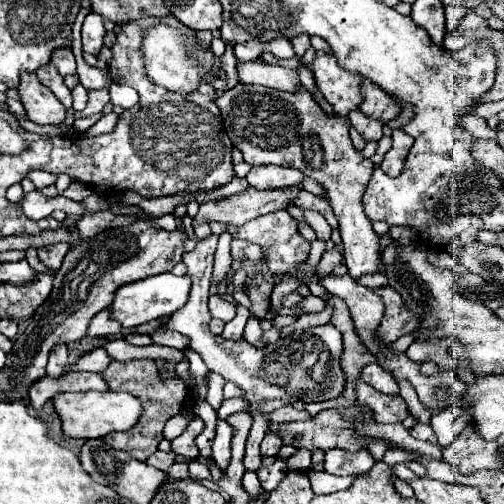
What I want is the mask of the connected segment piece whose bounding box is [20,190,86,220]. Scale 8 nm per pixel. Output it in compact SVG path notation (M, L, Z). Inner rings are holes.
M34 190L30 194L24 194L20 204L22 204L22 210L32 220L42 220L42 218L50 216L54 210L64 210L66 214L78 214L78 216L82 216L86 212L82 202L74 202L74 200L68 200L64 196L48 198L42 192L38 192L38 190Z

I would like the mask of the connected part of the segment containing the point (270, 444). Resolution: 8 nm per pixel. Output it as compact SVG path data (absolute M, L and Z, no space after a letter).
M266 434L266 438L262 440L262 446L260 446L260 452L262 452L262 456L276 456L280 448L282 448L282 440L276 434Z

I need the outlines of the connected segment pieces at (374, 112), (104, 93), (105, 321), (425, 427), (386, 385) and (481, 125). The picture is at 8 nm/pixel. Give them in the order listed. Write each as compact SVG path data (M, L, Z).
M364 80L362 92L364 92L364 102L358 108L362 114L382 122L390 122L398 116L400 102L390 98L390 94L386 94L382 88L378 88L376 84L370 84L370 80Z
M102 88L102 90L88 90L88 104L82 112L76 112L76 118L84 118L84 116L92 116L92 114L98 114L102 112L102 108L110 102L110 94L108 94L108 88Z
M102 310L90 320L86 336L98 338L98 336L108 336L108 334L118 334L118 332L120 332L120 324L116 320L110 320L108 310Z
M416 424L416 426L410 430L410 434L412 434L414 438L418 438L418 440L426 440L426 442L436 444L436 436L434 436L430 424Z
M368 364L362 370L362 382L370 384L372 388L376 388L378 392L388 394L388 396L398 396L400 394L400 388L394 382L394 378L386 370L382 370L378 364Z
M466 116L462 118L462 126L476 138L484 138L484 140L498 140L498 132L492 130L484 118L480 116Z

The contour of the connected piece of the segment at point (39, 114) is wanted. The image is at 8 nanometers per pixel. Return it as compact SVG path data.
M32 72L22 74L20 102L26 108L26 114L36 124L62 124L66 118L64 104L52 94L50 88L38 82Z

